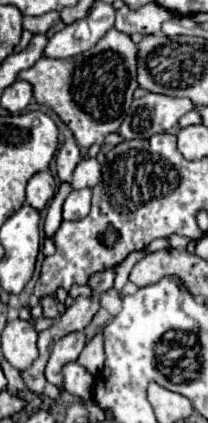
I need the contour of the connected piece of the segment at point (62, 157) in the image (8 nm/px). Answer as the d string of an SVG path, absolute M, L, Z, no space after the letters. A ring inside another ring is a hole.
M66 140L56 156L56 172L58 172L60 182L68 182L68 184L72 182L72 172L80 160L82 160L82 156L80 156L76 142Z

